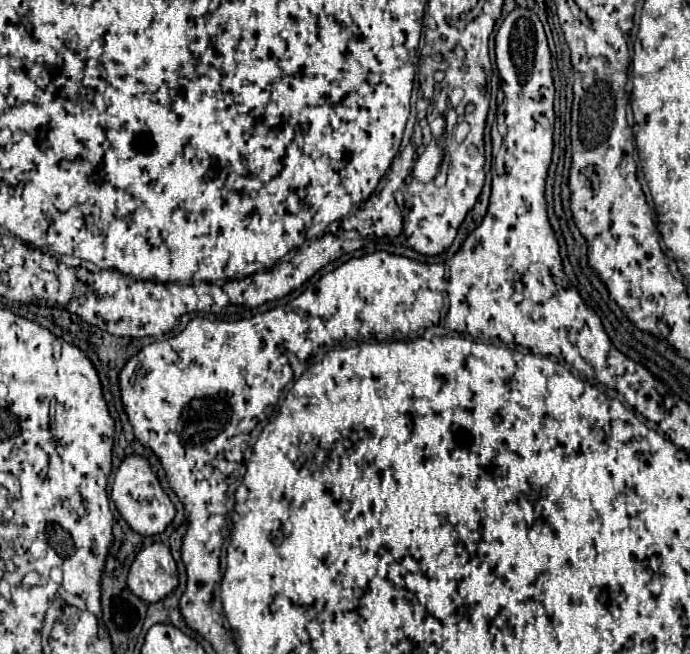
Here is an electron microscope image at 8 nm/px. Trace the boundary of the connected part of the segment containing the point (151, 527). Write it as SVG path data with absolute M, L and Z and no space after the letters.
M128 455L118 473L116 473L116 483L118 483L118 499L116 499L116 507L120 511L120 515L124 517L124 521L140 535L154 536L162 533L174 519L176 515L176 507L170 501L170 497L166 495L166 491L162 489L156 473L152 471L150 463L146 457L142 455Z

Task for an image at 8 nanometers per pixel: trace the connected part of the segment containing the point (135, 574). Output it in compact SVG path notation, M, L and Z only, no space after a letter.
M152 543L136 555L128 573L128 587L148 603L166 599L178 587L176 561L164 543Z

